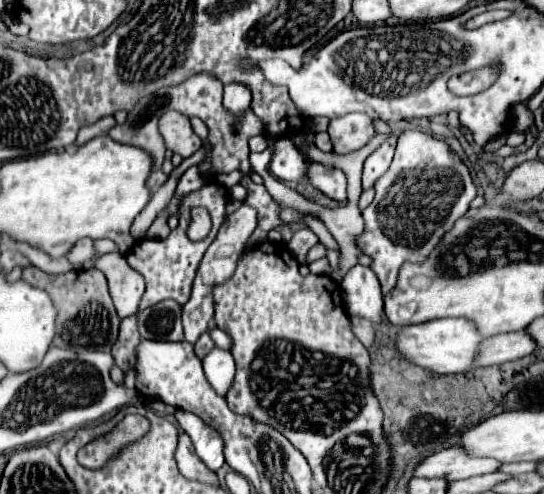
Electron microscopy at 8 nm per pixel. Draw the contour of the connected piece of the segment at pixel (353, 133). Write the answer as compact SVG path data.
M348 113L330 121L328 135L334 147L332 151L336 155L346 155L362 149L376 135L376 129L372 125L372 117L364 113Z

